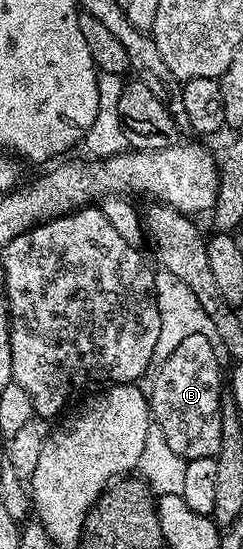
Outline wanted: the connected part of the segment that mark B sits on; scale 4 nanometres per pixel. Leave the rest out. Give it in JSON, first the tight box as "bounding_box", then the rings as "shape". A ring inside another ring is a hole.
{"bounding_box":[152,333,224,461],"shape":[[[195,333],[180,342],[170,357],[157,364],[156,371],[157,368],[154,395],[152,391],[152,415],[164,433],[164,441],[172,445],[172,453],[187,461],[217,457],[222,440],[224,367],[216,357],[212,342],[207,336]]]}

